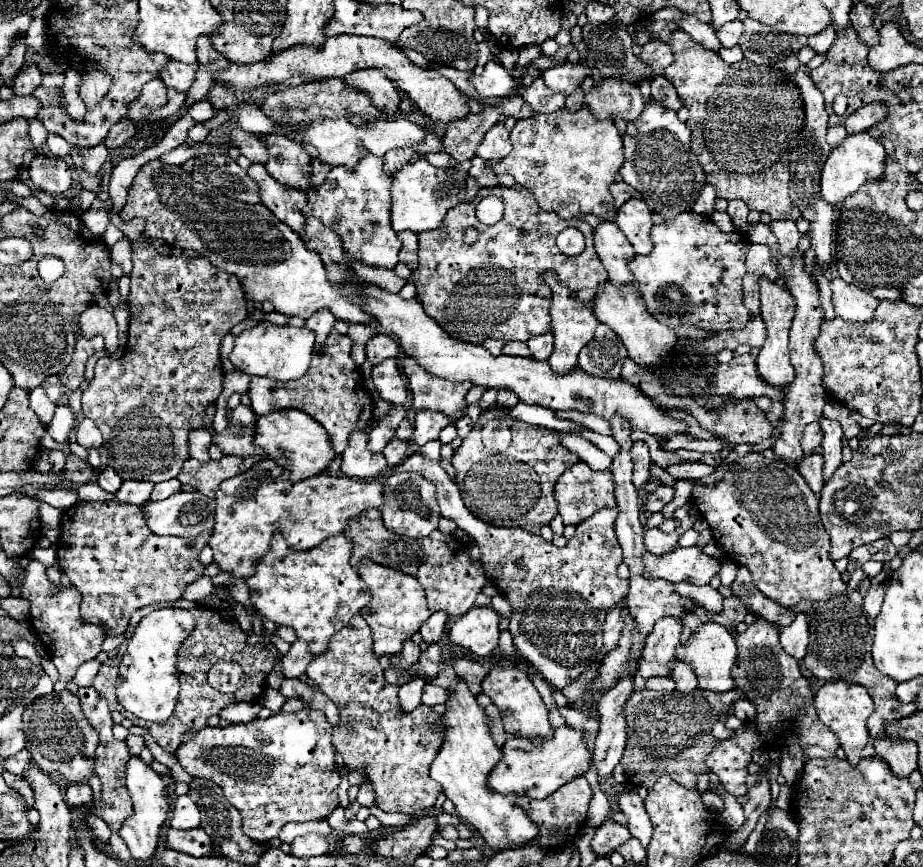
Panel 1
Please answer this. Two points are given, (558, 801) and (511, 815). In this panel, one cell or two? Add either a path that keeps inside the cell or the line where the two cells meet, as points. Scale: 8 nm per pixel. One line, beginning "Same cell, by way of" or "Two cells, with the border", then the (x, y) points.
Two cells, with the border (517, 796), (515, 804), (521, 807), (521, 810), (524, 810), (524, 813), (528, 815), (532, 823), (538, 826), (537, 837), (527, 845)

